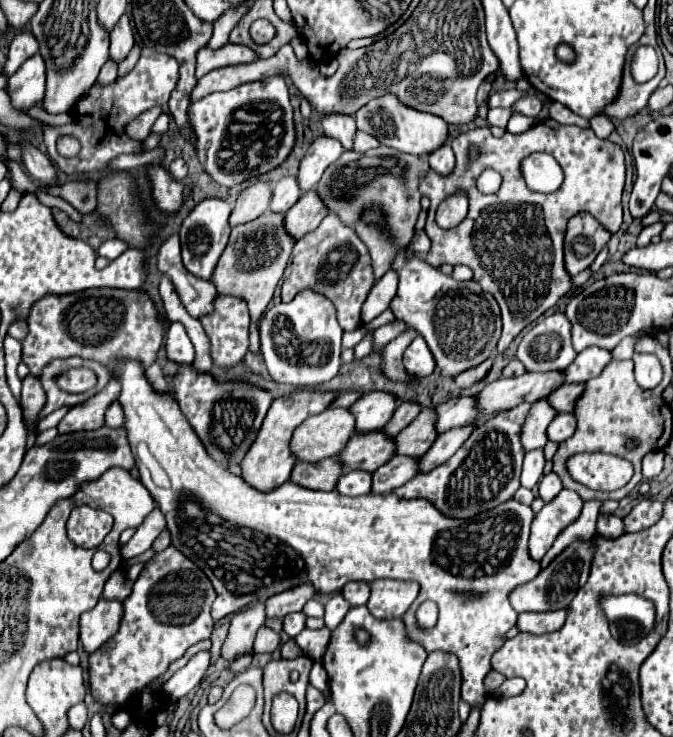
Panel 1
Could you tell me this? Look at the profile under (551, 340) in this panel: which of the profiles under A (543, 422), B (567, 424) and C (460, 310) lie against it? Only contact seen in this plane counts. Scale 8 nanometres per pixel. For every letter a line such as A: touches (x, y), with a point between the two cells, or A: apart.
A: apart
B: apart
C: apart

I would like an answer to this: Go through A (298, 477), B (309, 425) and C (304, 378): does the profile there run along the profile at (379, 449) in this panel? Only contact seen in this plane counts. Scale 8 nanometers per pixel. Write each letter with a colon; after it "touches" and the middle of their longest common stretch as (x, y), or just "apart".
A: touches (340, 463)
B: touches (345, 444)
C: apart

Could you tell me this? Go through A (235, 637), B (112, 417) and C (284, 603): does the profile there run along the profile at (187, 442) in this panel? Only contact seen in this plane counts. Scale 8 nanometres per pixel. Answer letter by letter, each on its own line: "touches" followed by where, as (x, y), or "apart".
A: touches (249, 604)
B: touches (123, 411)
C: touches (295, 586)

